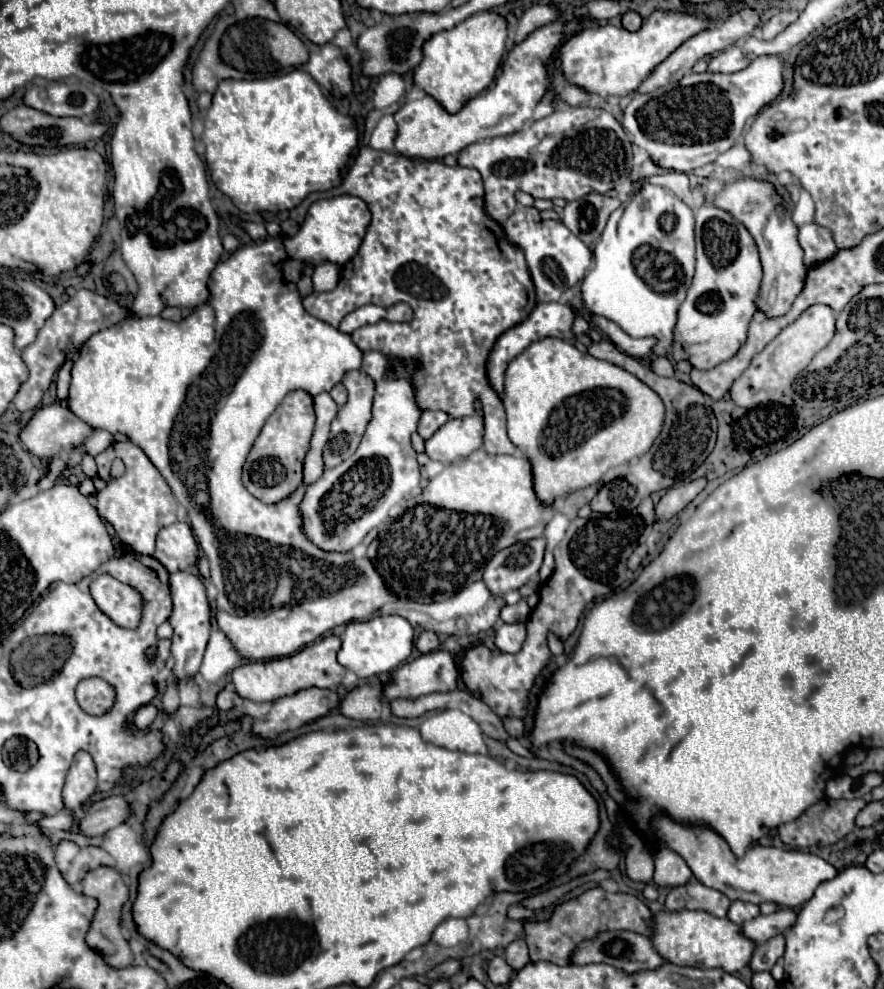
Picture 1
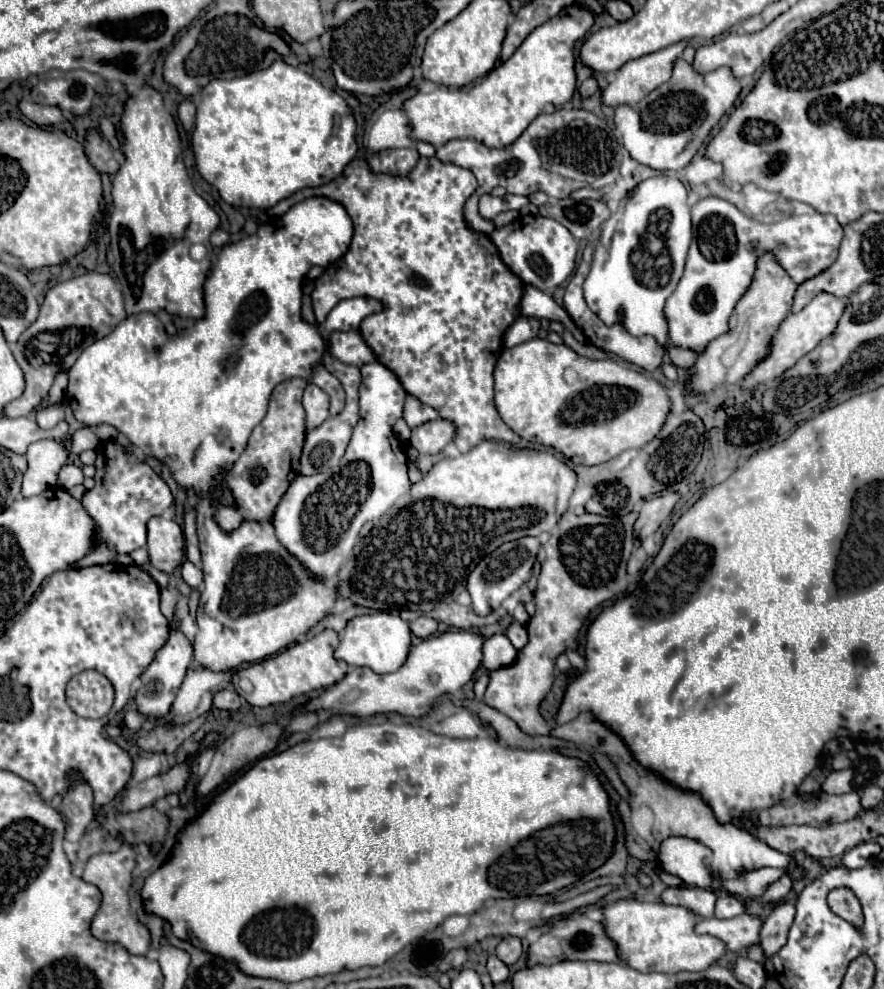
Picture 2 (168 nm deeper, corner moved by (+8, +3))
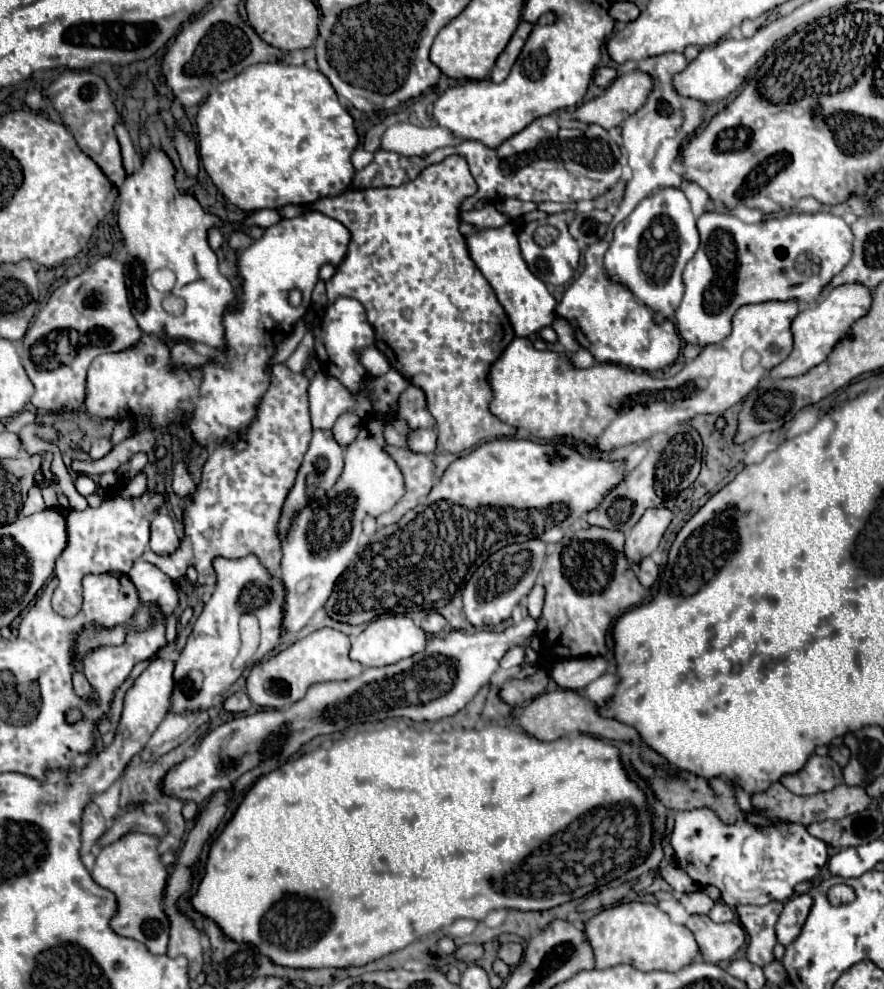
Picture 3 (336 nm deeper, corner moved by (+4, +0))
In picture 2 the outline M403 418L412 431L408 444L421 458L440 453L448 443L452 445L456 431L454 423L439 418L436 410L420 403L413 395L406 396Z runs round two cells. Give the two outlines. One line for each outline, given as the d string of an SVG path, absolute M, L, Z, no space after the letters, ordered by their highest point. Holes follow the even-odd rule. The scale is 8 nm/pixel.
M407 395L403 409L403 418L410 429L415 429L419 425L428 423L428 421L439 419L439 413L432 407L420 403L413 395Z
M436 419L411 429L408 444L414 447L421 458L424 455L440 453L446 445L452 445L455 438L456 426L449 419Z

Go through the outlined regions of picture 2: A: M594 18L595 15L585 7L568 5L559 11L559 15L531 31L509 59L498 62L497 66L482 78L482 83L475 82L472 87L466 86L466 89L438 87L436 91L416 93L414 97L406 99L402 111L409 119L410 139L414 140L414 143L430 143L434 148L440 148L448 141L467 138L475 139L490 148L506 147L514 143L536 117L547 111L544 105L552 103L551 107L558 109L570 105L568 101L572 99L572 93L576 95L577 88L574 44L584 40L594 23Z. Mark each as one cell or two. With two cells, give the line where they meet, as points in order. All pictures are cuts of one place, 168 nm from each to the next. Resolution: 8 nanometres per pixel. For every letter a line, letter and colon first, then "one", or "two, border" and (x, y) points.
A: one

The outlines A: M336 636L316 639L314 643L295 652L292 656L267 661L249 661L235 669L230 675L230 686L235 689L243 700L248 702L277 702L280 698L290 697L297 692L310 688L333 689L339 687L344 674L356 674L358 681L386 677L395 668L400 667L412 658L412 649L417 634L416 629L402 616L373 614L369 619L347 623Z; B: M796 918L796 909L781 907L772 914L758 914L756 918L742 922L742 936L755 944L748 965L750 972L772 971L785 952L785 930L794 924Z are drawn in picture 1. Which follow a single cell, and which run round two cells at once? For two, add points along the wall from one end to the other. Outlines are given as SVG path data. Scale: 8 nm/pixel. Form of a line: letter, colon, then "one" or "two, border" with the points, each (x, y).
A: two, border (341, 635), (336, 658), (349, 672)
B: two, border (784, 933), (775, 934), (766, 941), (755, 945)

